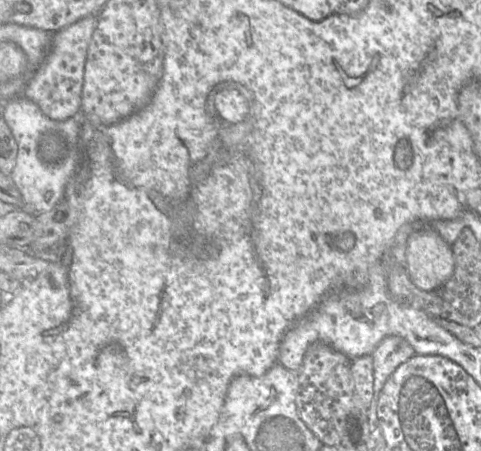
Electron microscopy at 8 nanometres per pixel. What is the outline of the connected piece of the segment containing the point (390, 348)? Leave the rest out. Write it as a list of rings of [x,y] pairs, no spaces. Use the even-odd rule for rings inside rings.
[[[399,336],[385,337],[375,348],[373,361],[373,398],[367,409],[371,431],[378,426],[377,402],[379,394],[388,378],[403,363],[414,357],[413,347],[404,338]]]

